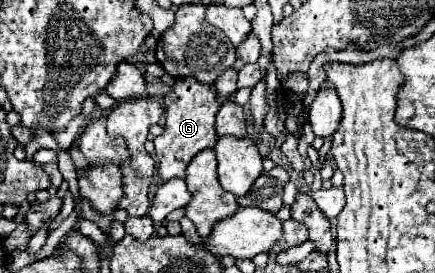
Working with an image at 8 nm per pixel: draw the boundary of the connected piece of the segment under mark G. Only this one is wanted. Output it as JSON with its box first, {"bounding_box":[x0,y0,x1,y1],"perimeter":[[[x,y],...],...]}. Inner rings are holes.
{"bounding_box":[155,78,219,182],"perimeter":[[[179,78],[169,94],[163,98],[165,102],[165,130],[157,136],[155,156],[157,156],[157,174],[161,182],[171,178],[185,178],[185,170],[195,154],[205,148],[213,148],[217,144],[215,136],[215,114],[219,110],[219,102],[215,98],[213,86],[203,86],[195,78]]]}

